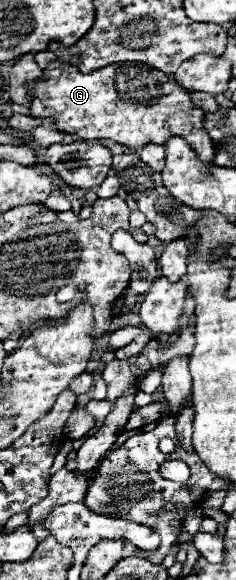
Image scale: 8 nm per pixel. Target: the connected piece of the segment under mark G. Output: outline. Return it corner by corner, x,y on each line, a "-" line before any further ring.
60,60
50,63
47,68
60,70
64,67
70,71
62,71
60,77
36,79
28,83
32,117
52,117
58,131
76,135
88,143
110,139
132,149
146,143
164,145
170,135
180,135
190,145
198,146
197,155
202,162
212,163
214,143
202,127
204,111
190,101
188,91
176,81
166,81
166,73
142,63
106,65
88,75

